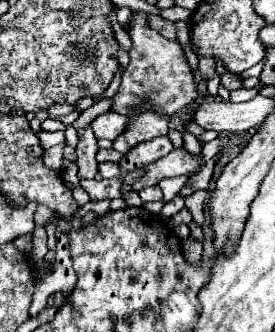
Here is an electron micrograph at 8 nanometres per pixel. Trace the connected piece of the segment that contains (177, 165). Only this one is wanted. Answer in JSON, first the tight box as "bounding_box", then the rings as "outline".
{"bounding_box":[132,147,202,193],"outline":[[[184,147],[172,149],[166,157],[158,159],[152,165],[148,165],[146,167],[146,175],[142,179],[138,179],[132,185],[132,189],[136,193],[140,193],[142,187],[156,185],[160,179],[176,177],[176,175],[190,175],[190,173],[194,173],[198,169],[200,161],[202,161],[202,155],[192,155]]]}

